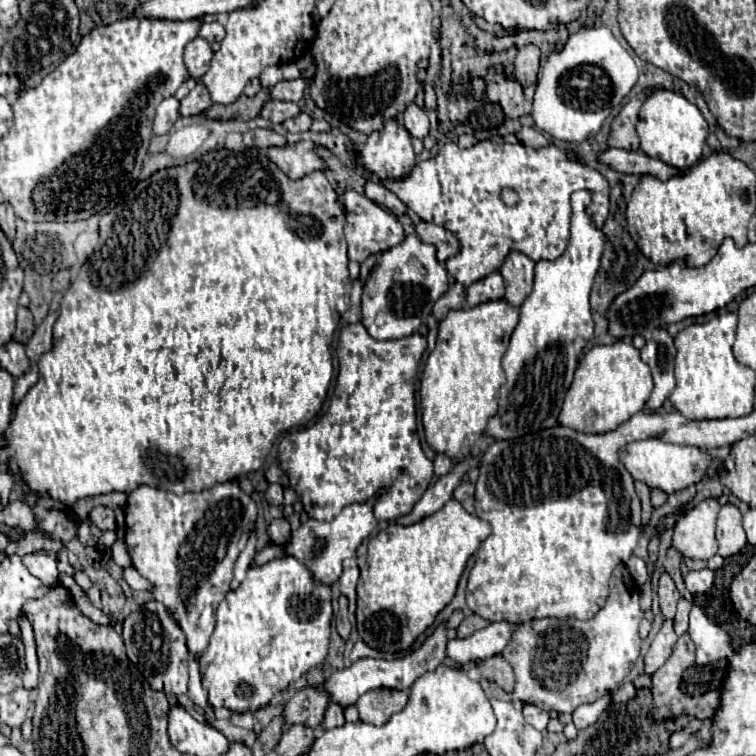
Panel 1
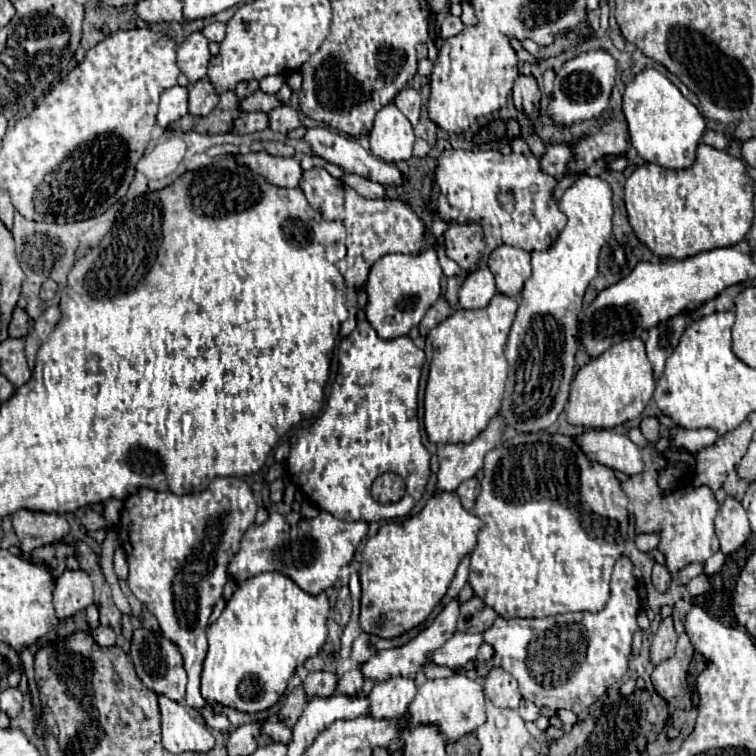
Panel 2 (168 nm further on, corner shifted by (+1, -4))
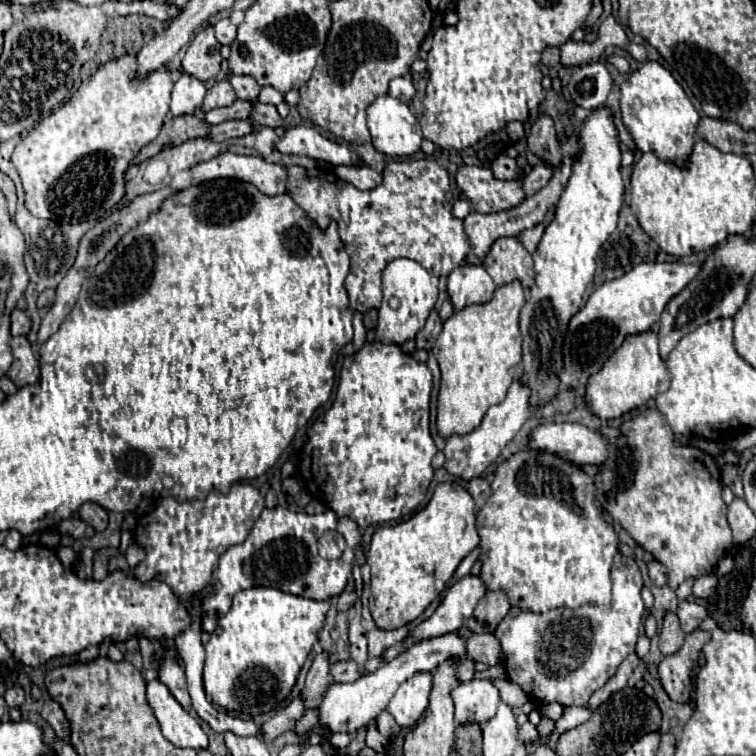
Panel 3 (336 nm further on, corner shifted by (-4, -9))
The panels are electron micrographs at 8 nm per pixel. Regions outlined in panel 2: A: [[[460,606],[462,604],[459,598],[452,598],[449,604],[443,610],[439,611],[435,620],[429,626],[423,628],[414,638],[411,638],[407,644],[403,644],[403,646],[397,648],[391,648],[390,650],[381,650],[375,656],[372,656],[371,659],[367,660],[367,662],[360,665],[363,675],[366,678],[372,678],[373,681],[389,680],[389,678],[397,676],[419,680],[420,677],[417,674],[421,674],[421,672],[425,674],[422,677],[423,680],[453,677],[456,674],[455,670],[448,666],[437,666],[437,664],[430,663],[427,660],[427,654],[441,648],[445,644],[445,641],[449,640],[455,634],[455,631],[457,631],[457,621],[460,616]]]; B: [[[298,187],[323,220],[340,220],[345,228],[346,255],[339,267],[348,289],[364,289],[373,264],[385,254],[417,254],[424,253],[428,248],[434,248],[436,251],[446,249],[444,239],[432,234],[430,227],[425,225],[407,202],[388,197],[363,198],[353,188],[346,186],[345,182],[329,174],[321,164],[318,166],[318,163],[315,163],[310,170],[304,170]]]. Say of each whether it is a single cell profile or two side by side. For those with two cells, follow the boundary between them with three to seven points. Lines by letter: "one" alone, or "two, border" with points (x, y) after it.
A: one
B: one

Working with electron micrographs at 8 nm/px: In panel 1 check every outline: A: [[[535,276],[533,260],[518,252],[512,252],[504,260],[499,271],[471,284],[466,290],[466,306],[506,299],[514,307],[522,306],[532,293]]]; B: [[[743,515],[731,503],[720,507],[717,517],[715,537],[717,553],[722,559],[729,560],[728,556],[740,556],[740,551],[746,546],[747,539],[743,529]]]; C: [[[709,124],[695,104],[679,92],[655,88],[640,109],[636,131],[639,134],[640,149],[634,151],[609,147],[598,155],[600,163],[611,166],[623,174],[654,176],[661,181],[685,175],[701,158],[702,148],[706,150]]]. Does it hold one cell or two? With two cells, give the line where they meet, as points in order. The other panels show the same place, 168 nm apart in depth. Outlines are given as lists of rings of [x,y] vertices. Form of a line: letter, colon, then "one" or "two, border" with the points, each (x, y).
A: two, border (499, 270), (505, 285), (505, 298)
B: one
C: two, border (640, 149), (647, 155), (661, 159), (668, 165), (678, 169), (687, 169)

